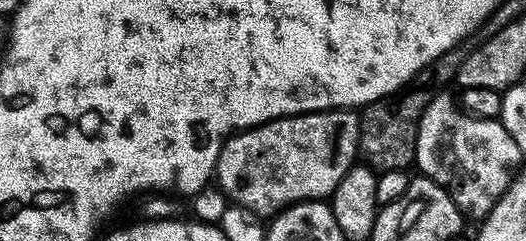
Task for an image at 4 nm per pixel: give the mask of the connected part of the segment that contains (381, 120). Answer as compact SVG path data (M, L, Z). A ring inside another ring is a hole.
M416 88L387 96L384 100L374 100L372 104L364 105L360 113L359 152L363 160L365 156L364 163L378 173L405 170L414 163L417 154L417 123L420 122L423 110L431 99L430 93L427 94L423 89ZM413 90L414 92L409 92Z

